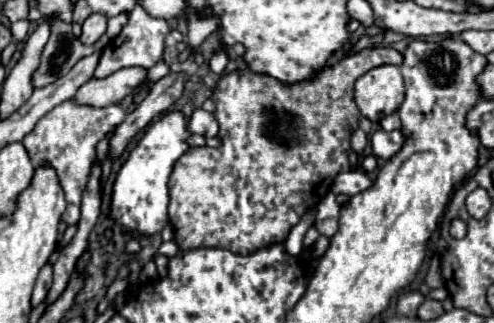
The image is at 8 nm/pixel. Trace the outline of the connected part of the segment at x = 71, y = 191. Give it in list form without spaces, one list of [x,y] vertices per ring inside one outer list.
[[[75,98],[55,106],[51,112],[47,112],[37,126],[23,138],[23,146],[33,162],[33,166],[51,166],[57,172],[59,184],[65,192],[67,210],[63,212],[61,220],[65,224],[77,224],[79,222],[79,206],[81,206],[81,194],[87,186],[87,178],[91,174],[91,166],[97,162],[97,144],[115,130],[125,118],[125,110],[119,104],[111,104],[105,108],[95,106],[81,106],[75,102]]]

